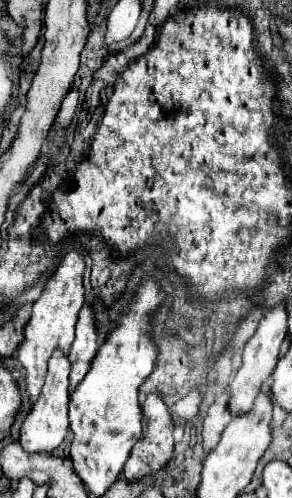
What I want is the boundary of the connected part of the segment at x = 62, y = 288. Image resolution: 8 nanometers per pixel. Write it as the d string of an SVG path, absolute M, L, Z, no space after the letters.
M70 250L60 264L56 266L54 274L46 282L40 298L32 306L32 314L24 326L24 338L22 346L18 348L18 360L26 368L26 386L30 400L34 402L38 398L38 392L42 388L48 358L56 348L68 352L70 342L74 340L74 326L78 320L78 312L84 306L84 286L82 286L82 274L84 274L84 258L78 250Z

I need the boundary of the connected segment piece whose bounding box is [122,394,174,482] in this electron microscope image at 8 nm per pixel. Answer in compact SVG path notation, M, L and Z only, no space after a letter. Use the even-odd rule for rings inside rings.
M148 394L146 400L142 402L142 410L144 410L142 438L134 444L134 448L130 452L130 458L128 458L128 462L122 470L122 474L126 476L128 482L134 482L142 476L148 476L148 474L154 474L154 472L162 470L168 464L168 460L172 458L172 450L174 450L174 436L172 436L174 422L170 418L170 412L168 412L168 406L164 404L164 400L158 394Z

